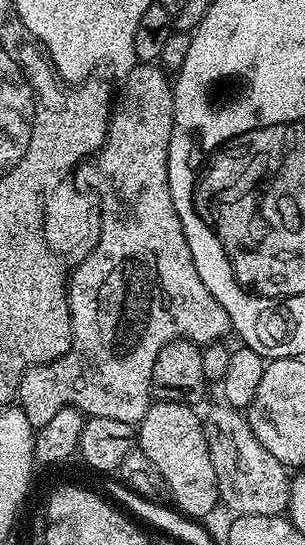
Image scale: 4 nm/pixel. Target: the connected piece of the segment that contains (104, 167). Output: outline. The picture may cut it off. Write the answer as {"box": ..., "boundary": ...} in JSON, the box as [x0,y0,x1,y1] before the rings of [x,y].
{"box":[18,64,230,428],"boundary":[[[138,64],[126,75],[123,75],[121,84],[114,94],[114,109],[108,120],[108,134],[104,137],[104,144],[98,151],[95,159],[100,174],[104,177],[104,183],[100,186],[99,205],[102,207],[100,220],[100,239],[98,244],[87,254],[73,269],[66,285],[68,287],[68,307],[72,317],[72,347],[67,350],[58,360],[47,362],[45,366],[32,366],[22,376],[18,391],[18,405],[26,414],[27,420],[33,428],[41,428],[48,424],[52,417],[62,409],[72,407],[81,410],[88,418],[106,416],[110,420],[122,420],[139,424],[146,416],[146,412],[154,401],[154,387],[152,384],[152,373],[154,372],[154,360],[158,360],[158,352],[166,348],[176,338],[189,338],[197,344],[219,343],[224,333],[229,333],[230,323],[226,308],[210,296],[210,288],[202,284],[202,276],[198,276],[198,268],[194,268],[194,260],[190,256],[190,244],[186,244],[186,232],[182,228],[182,220],[178,220],[178,212],[174,208],[174,200],[170,196],[168,187],[168,149],[170,148],[170,136],[174,124],[174,89],[170,78],[167,78],[156,64]]]}

